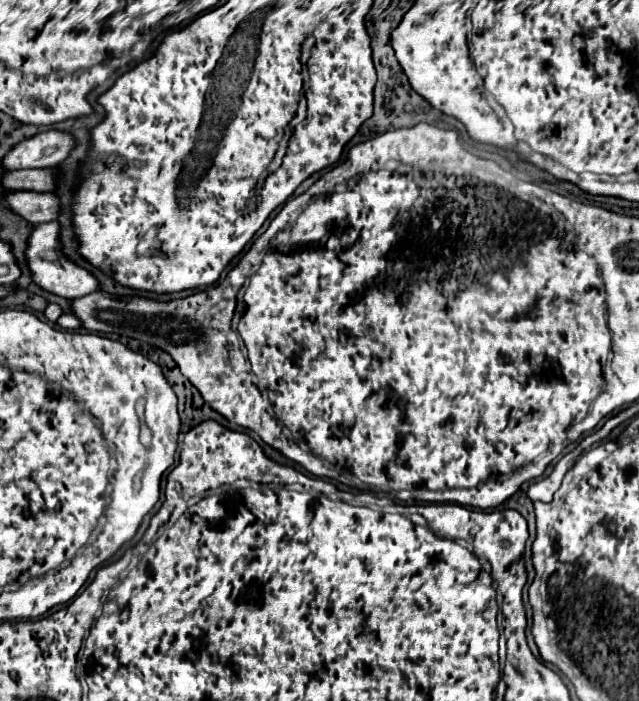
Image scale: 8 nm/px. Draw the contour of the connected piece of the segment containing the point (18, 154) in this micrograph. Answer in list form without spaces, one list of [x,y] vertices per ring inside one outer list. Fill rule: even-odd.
[[[44,131],[20,141],[2,159],[2,169],[48,169],[64,161],[74,147],[74,139],[64,131]]]

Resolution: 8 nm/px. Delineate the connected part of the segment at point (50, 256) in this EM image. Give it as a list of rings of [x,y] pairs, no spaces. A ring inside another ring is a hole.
[[[40,223],[40,225],[32,225],[32,231],[28,235],[28,247],[26,247],[26,263],[28,269],[32,273],[32,281],[42,287],[48,293],[54,293],[58,297],[64,299],[76,299],[76,297],[84,297],[88,293],[94,293],[98,289],[98,281],[94,279],[92,273],[88,273],[86,269],[80,269],[78,265],[74,265],[72,261],[68,261],[62,253],[60,253],[60,243],[58,243],[58,223]]]

